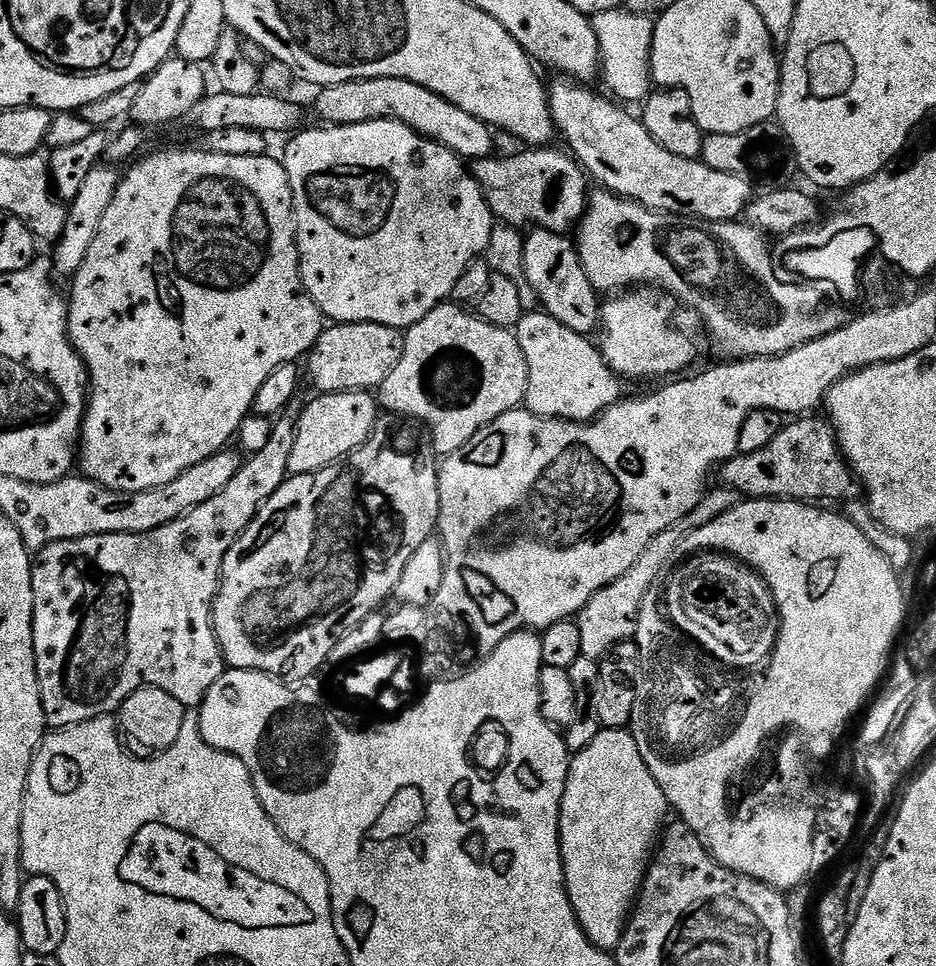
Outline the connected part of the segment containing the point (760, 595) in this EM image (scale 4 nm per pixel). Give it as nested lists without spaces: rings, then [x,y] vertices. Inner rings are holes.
[[[724,554],[689,558],[677,568],[668,584],[666,612],[672,623],[733,668],[752,670],[763,665],[780,636],[780,612],[766,581],[741,561]]]

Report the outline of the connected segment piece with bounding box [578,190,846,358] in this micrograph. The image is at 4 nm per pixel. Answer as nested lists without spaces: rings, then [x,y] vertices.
[[[596,190],[591,193],[588,208],[584,211],[584,219],[578,225],[578,247],[580,250],[580,265],[586,270],[590,282],[595,286],[597,293],[615,293],[617,290],[628,290],[633,286],[651,286],[671,294],[681,305],[693,308],[700,315],[706,331],[712,335],[716,348],[724,358],[751,358],[753,356],[783,356],[784,353],[794,350],[811,340],[822,338],[834,330],[843,328],[846,323],[845,309],[840,306],[819,305],[807,297],[804,289],[791,288],[774,278],[774,266],[772,265],[772,244],[769,237],[758,228],[753,228],[747,222],[735,220],[696,220],[692,216],[682,216],[674,212],[659,212],[639,204],[633,200],[626,200],[623,196],[617,196],[615,192]]]

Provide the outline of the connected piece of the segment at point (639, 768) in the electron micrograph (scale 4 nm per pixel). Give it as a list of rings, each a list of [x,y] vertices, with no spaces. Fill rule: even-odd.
[[[604,728],[586,750],[571,757],[560,807],[560,853],[574,914],[594,946],[614,950],[620,944],[634,911],[634,901],[644,886],[644,875],[648,872],[658,837],[669,819],[667,816],[670,816],[668,799],[662,794],[662,786],[658,786],[654,774],[650,774],[642,754],[638,754],[638,742],[634,742],[631,731]]]

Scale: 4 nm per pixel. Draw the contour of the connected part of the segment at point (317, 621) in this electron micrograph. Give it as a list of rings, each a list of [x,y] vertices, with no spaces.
[[[377,426],[372,437],[362,447],[351,452],[337,464],[326,466],[320,472],[301,476],[289,475],[277,492],[258,510],[250,526],[230,546],[220,571],[220,592],[212,607],[212,625],[229,669],[244,668],[247,672],[266,672],[285,682],[297,682],[321,670],[327,656],[348,632],[354,631],[394,589],[399,586],[403,570],[406,569],[415,551],[427,540],[433,539],[440,523],[440,473],[438,464],[431,455],[418,456],[413,453],[400,453],[390,443],[390,432],[384,426]]]

